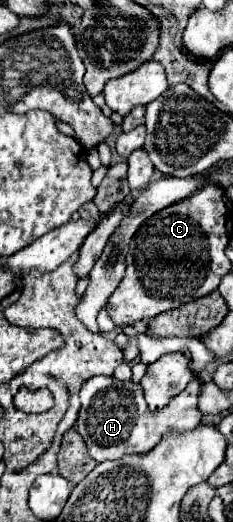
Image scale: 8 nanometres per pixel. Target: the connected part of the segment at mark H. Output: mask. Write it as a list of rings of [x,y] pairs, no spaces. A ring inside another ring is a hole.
[[[93,376],[81,386],[81,410],[75,428],[83,436],[95,462],[117,460],[125,454],[145,454],[159,444],[163,432],[193,430],[197,424],[201,424],[203,414],[197,410],[197,402],[203,384],[203,380],[193,378],[187,388],[173,396],[163,410],[151,412],[143,398],[143,388],[139,382],[123,382],[115,376]]]

